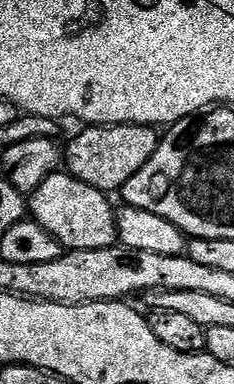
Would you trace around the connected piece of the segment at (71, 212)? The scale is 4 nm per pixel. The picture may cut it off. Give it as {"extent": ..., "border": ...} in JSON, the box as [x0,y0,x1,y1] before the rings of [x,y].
{"extent":[29,171,119,251],"border":[[[66,171],[49,175],[37,191],[29,195],[29,213],[45,232],[53,235],[64,250],[97,251],[116,248],[119,240],[116,206],[111,206],[108,194],[81,183]]]}

